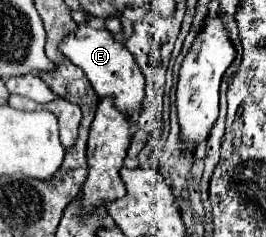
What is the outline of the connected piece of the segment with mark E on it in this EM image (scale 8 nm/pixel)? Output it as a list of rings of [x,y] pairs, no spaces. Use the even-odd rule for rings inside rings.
[[[87,23],[79,25],[77,31],[73,31],[69,37],[65,37],[65,41],[61,41],[59,49],[73,65],[83,69],[83,73],[87,75],[87,79],[99,99],[111,97],[117,111],[121,111],[129,117],[135,117],[143,111],[145,75],[141,73],[137,61],[127,51],[127,47],[121,41],[117,41],[109,31],[93,29]]]

